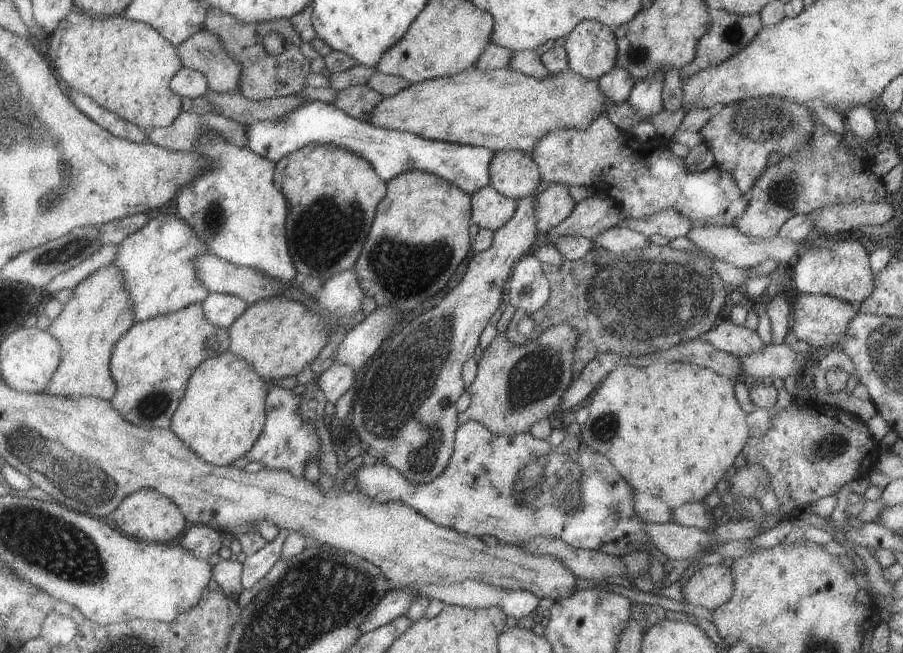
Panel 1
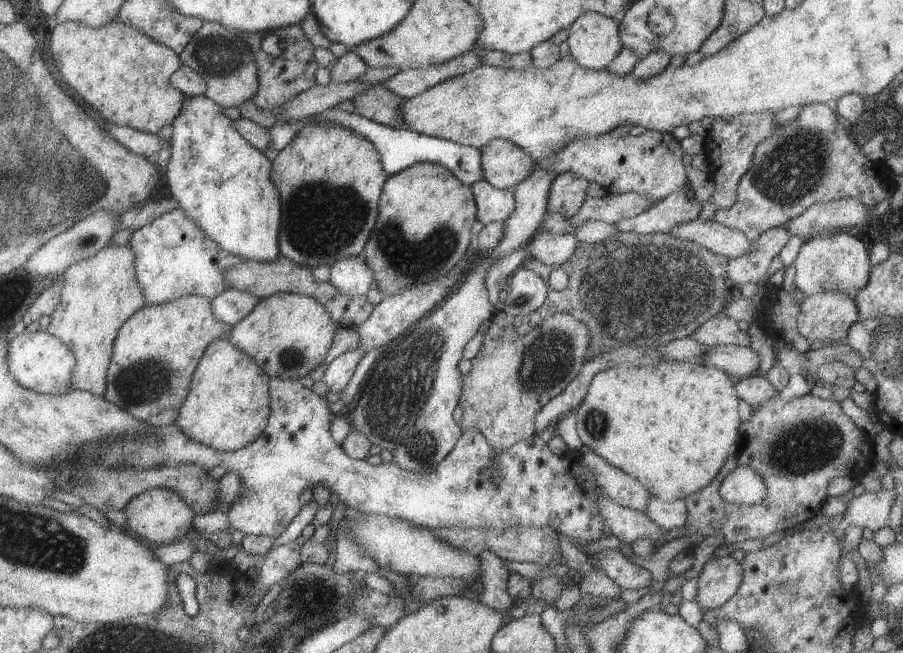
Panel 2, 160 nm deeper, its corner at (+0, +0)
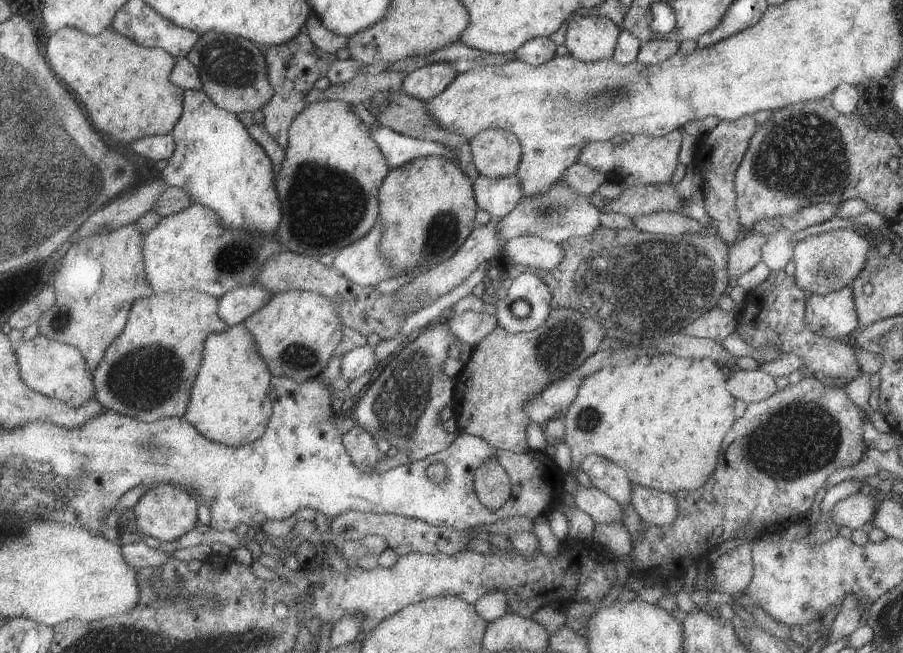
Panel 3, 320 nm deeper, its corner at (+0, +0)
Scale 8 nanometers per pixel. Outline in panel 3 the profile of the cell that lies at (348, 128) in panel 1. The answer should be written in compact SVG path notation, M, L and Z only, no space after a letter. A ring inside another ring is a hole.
M383 125L378 128L370 126L368 129L390 169L397 168L411 159L426 156L441 156L456 162L454 154L442 144L417 140Z

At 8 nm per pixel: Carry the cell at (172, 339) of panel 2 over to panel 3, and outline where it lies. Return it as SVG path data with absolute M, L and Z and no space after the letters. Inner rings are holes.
M195 289L175 294L151 294L149 297L135 299L129 307L121 334L107 345L103 358L91 372L95 391L93 399L105 409L146 423L165 417L184 416L190 390L201 364L206 336L228 329L218 317L217 301L210 294Z

